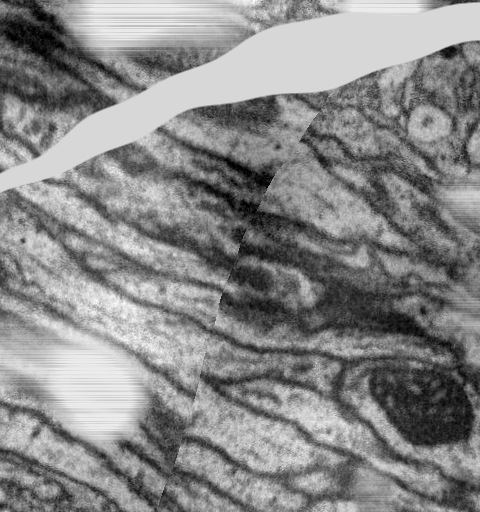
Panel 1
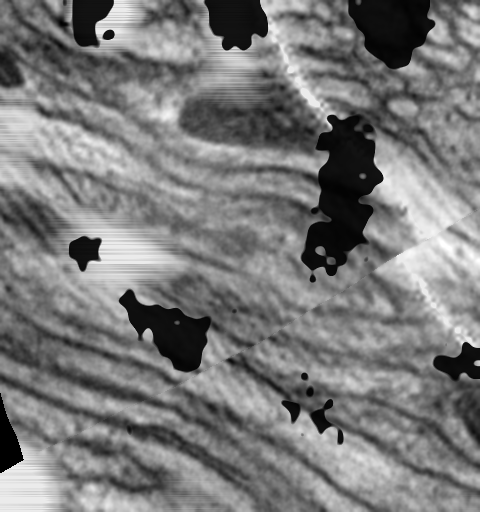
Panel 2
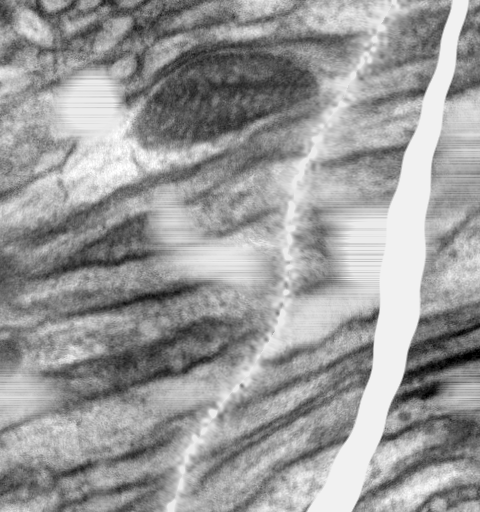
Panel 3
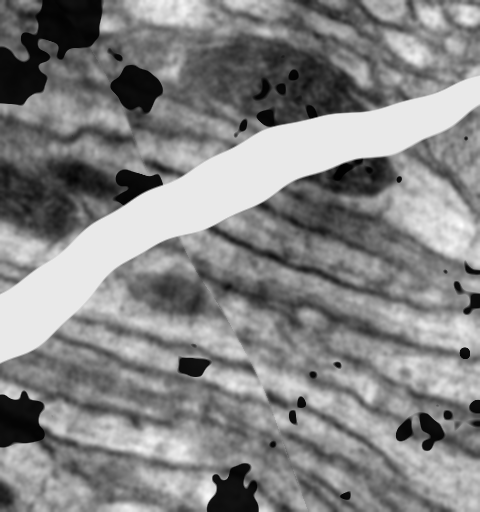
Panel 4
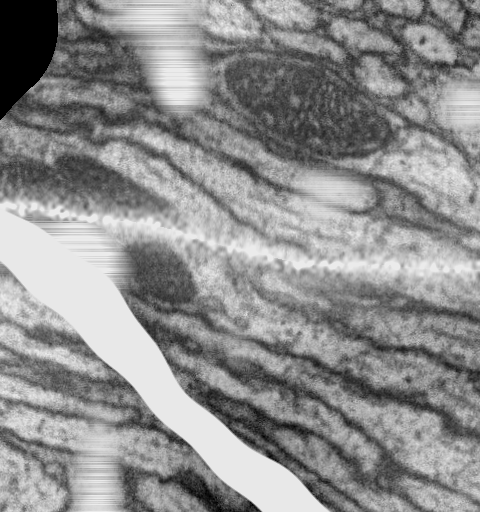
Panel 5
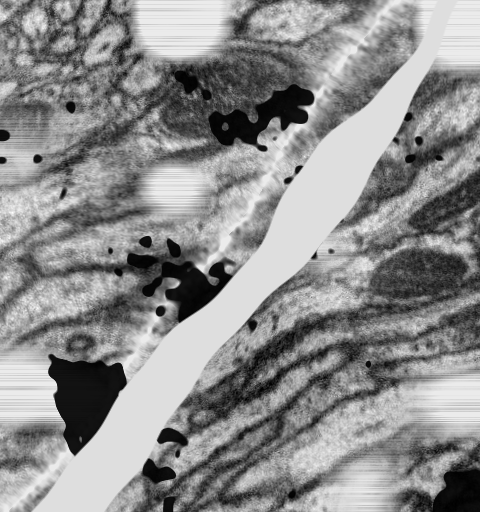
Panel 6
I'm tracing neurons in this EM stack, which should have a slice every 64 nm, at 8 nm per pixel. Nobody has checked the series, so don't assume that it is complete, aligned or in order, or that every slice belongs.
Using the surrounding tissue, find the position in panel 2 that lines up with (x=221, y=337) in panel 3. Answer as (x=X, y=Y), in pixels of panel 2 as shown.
(x=288, y=387)

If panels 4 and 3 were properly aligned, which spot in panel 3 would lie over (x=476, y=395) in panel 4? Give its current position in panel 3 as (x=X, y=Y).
(x=52, y=355)

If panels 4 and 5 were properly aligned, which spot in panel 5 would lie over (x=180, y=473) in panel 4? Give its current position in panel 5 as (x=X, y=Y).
(x=126, y=471)

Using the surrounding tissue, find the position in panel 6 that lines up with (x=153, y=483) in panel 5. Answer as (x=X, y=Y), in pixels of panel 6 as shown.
(x=396, y=440)

